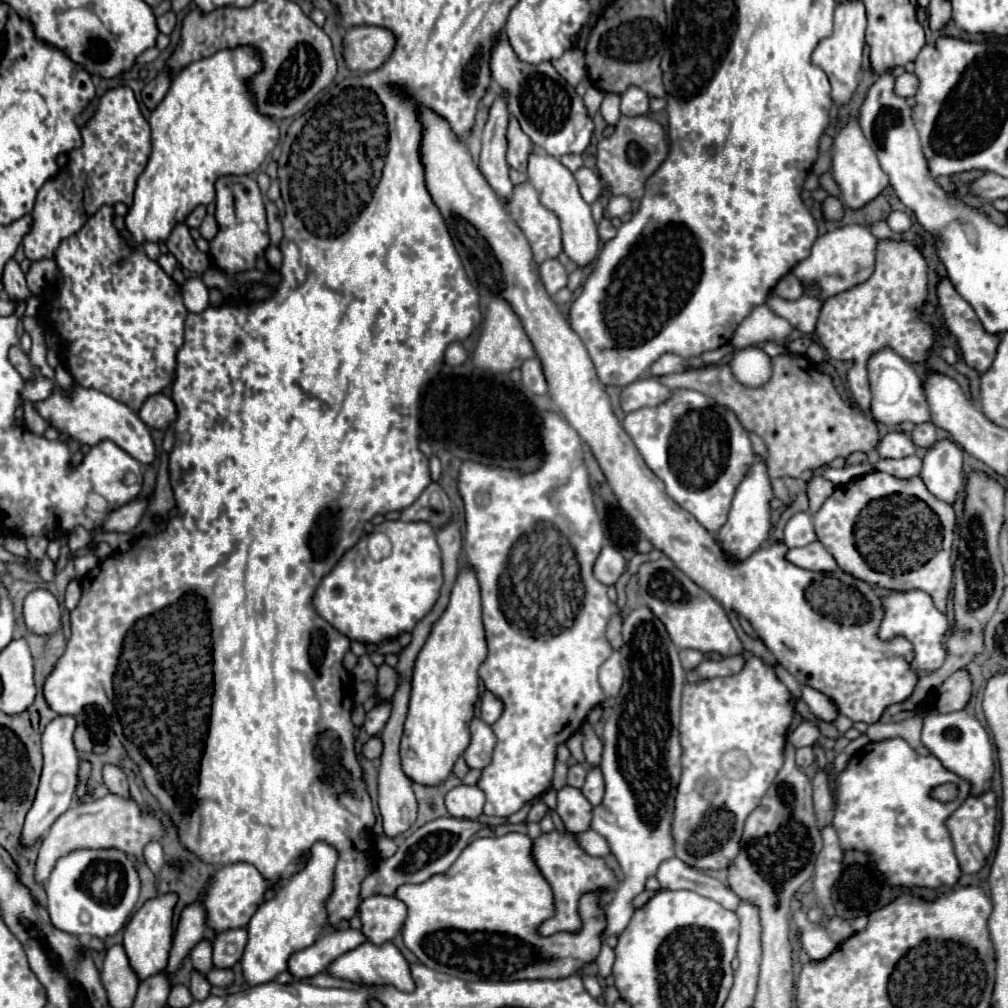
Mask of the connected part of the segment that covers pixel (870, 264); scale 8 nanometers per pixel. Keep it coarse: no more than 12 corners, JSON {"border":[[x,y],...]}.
{"border":[[848,224],[820,236],[792,272],[818,298],[872,276],[878,238]]}

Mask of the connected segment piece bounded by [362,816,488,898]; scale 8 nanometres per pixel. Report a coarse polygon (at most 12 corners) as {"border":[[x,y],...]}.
{"border":[[436,818],[362,882],[392,896],[446,872],[488,824]]}

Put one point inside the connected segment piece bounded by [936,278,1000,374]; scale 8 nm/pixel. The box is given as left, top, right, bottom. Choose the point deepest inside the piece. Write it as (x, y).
(978, 348)

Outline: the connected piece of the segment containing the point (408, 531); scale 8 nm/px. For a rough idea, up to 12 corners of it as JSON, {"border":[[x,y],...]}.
{"border":[[386,520],[360,538],[314,606],[364,644],[412,632],[442,586],[430,524]]}

